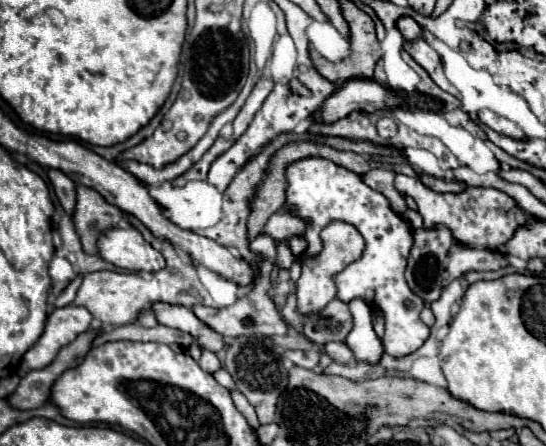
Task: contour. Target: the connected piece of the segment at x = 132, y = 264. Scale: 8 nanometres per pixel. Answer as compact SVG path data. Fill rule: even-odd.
M133 227L109 229L99 237L99 255L115 267L129 271L161 271L165 257Z

